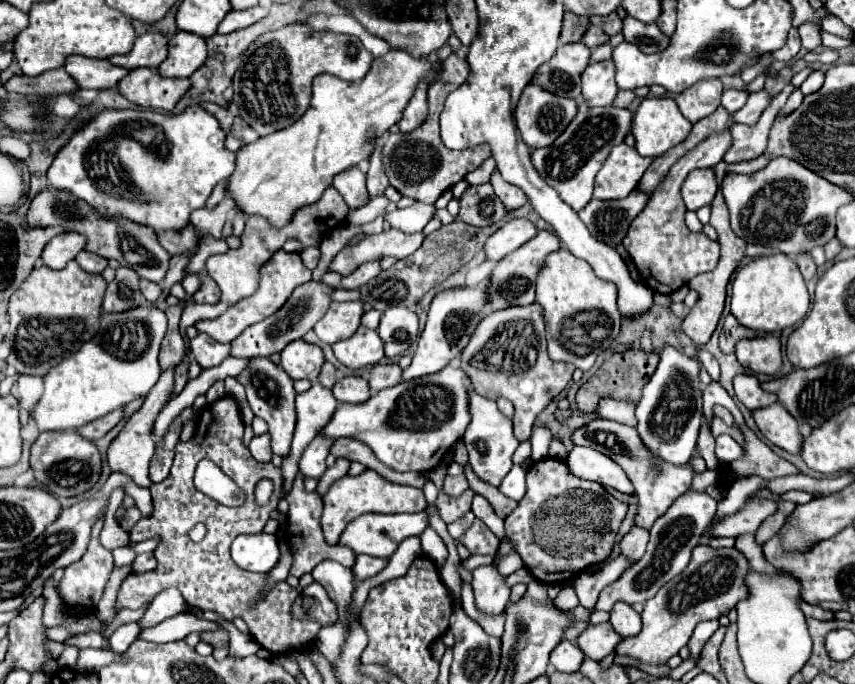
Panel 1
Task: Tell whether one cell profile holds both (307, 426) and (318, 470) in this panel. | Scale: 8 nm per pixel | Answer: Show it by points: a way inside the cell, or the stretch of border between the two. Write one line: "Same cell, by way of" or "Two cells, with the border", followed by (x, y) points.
Two cells, with the border (299, 469), (300, 458), (304, 448), (321, 433)

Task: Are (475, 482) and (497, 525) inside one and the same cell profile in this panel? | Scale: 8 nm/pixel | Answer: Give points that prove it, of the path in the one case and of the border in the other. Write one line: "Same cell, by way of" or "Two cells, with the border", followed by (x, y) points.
Two cells, with the border (475, 494), (484, 496), (492, 505), (494, 512), (504, 519)

